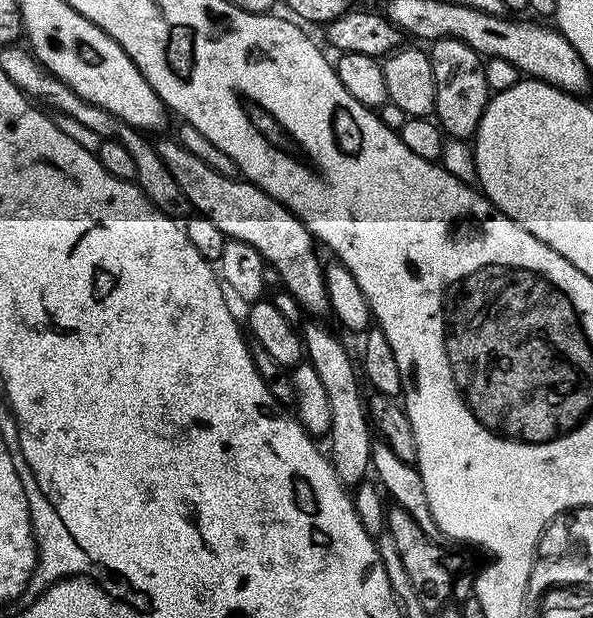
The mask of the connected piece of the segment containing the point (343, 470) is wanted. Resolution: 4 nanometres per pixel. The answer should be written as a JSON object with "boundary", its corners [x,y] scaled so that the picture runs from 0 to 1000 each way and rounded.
{"boundary":[[[521,519],[521,524],[513,524],[514,571],[531,604],[538,604],[538,617],[545,617],[551,642],[558,649],[558,694],[551,706],[551,735],[572,778],[582,783],[583,790],[595,791],[614,782],[624,767],[632,704],[626,696],[617,641],[609,641],[612,620],[605,612],[604,589],[597,576],[595,581],[589,576],[589,568],[575,557],[573,545],[565,537],[553,536],[541,523],[546,521]]]}

